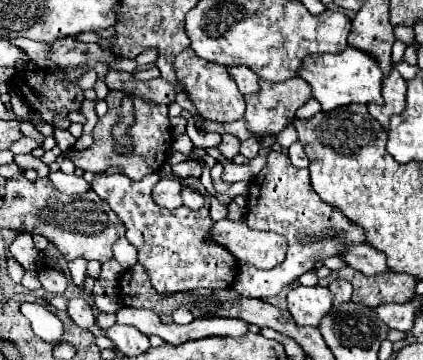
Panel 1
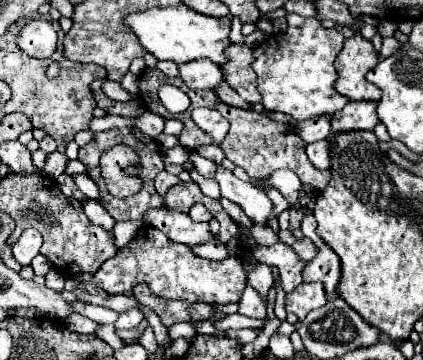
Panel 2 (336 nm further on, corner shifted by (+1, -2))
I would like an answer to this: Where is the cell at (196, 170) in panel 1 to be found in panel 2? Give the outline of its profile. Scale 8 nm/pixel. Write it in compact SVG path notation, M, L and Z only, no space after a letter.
M159 172L157 178L155 178L155 190L159 192L159 196L165 196L169 188L173 188L175 184L179 184L181 180L175 176L175 174L169 174L169 172Z

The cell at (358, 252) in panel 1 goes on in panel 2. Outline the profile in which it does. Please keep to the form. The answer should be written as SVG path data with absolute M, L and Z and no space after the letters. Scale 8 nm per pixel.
M217 166L215 180L219 182L223 198L239 204L255 224L267 224L269 214L273 214L273 204L265 190L235 178L233 172L225 170L223 166Z

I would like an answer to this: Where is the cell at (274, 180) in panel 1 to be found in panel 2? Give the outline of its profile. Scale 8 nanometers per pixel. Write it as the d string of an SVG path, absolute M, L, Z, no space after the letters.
M249 286L245 288L245 292L243 292L241 300L239 300L239 314L247 316L247 318L259 318L259 320L263 320L267 316L267 308L265 308L263 300Z

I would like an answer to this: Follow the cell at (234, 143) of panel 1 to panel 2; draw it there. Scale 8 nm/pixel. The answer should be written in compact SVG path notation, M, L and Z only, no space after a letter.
M207 144L207 146L201 146L201 148L197 148L197 152L199 152L203 158L213 160L215 164L221 164L221 160L225 158L223 150L221 150L217 144Z

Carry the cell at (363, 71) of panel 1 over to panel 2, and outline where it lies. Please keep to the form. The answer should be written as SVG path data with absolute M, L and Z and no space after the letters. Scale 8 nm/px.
M287 14L287 24L283 34L271 34L253 48L253 70L257 74L257 90L263 108L289 114L295 120L335 114L349 102L333 88L337 80L333 62L343 48L345 36L339 29L323 28L315 18L303 18L299 14Z

